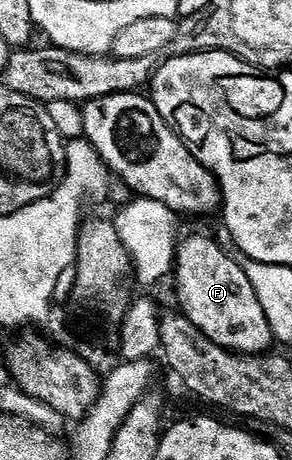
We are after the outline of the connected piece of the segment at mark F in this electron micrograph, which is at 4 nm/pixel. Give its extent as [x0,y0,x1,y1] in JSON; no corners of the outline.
[174,235,272,356]

